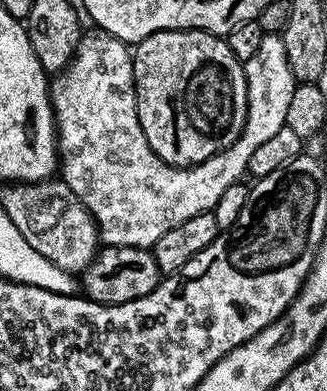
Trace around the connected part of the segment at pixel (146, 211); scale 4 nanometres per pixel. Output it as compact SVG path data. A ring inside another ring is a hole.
M102 31L94 32L84 32L80 36L75 56L49 85L57 130L57 165L61 170L61 180L90 211L92 219L98 225L100 242L104 246L124 245L151 249L157 239L161 239L165 231L177 227L177 223L185 223L185 219L193 219L193 215L212 212L224 191L240 184L248 176L247 168L249 159L253 159L253 151L257 151L261 143L277 135L277 131L286 126L289 102L293 100L297 82L293 71L289 71L289 58L285 55L282 36L277 33L263 34L257 55L243 62L243 74L247 80L247 118L243 134L225 151L205 159L200 165L178 169L175 165L166 165L143 134L135 106L133 53L128 42L118 41L116 37L110 37Z

